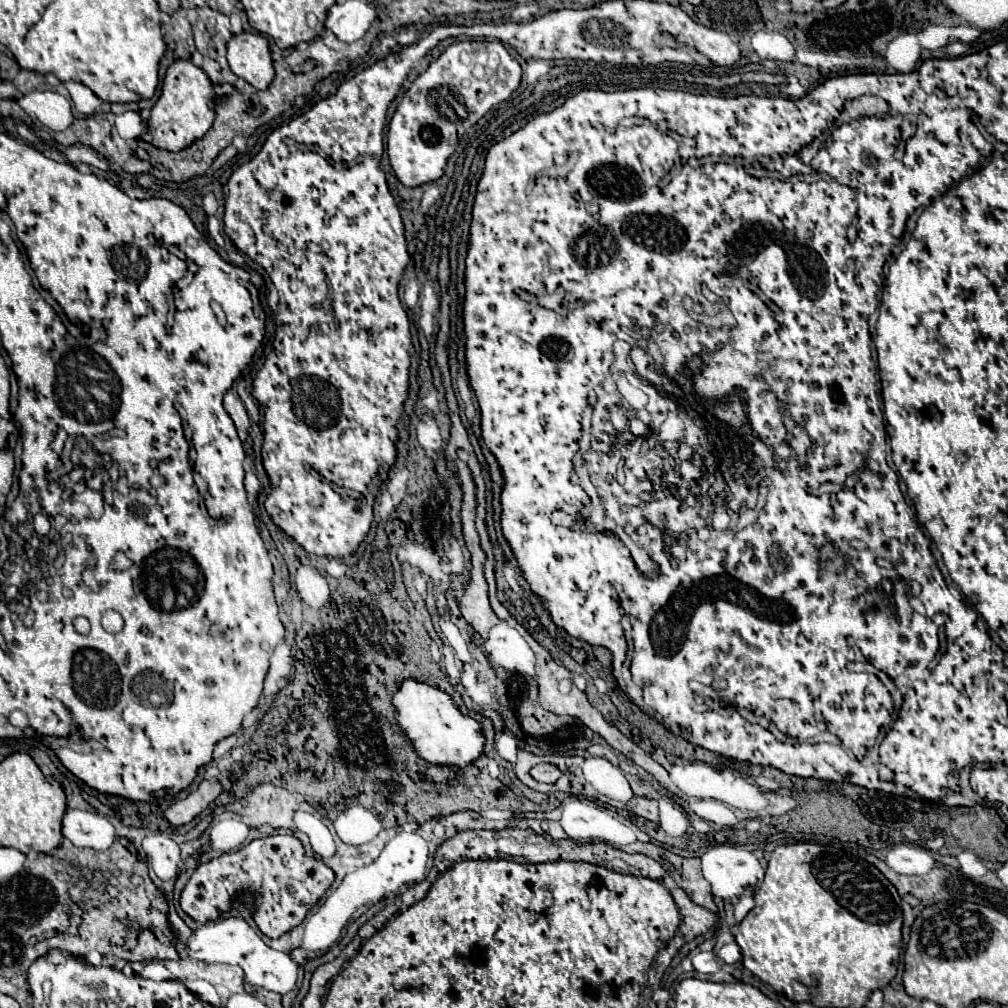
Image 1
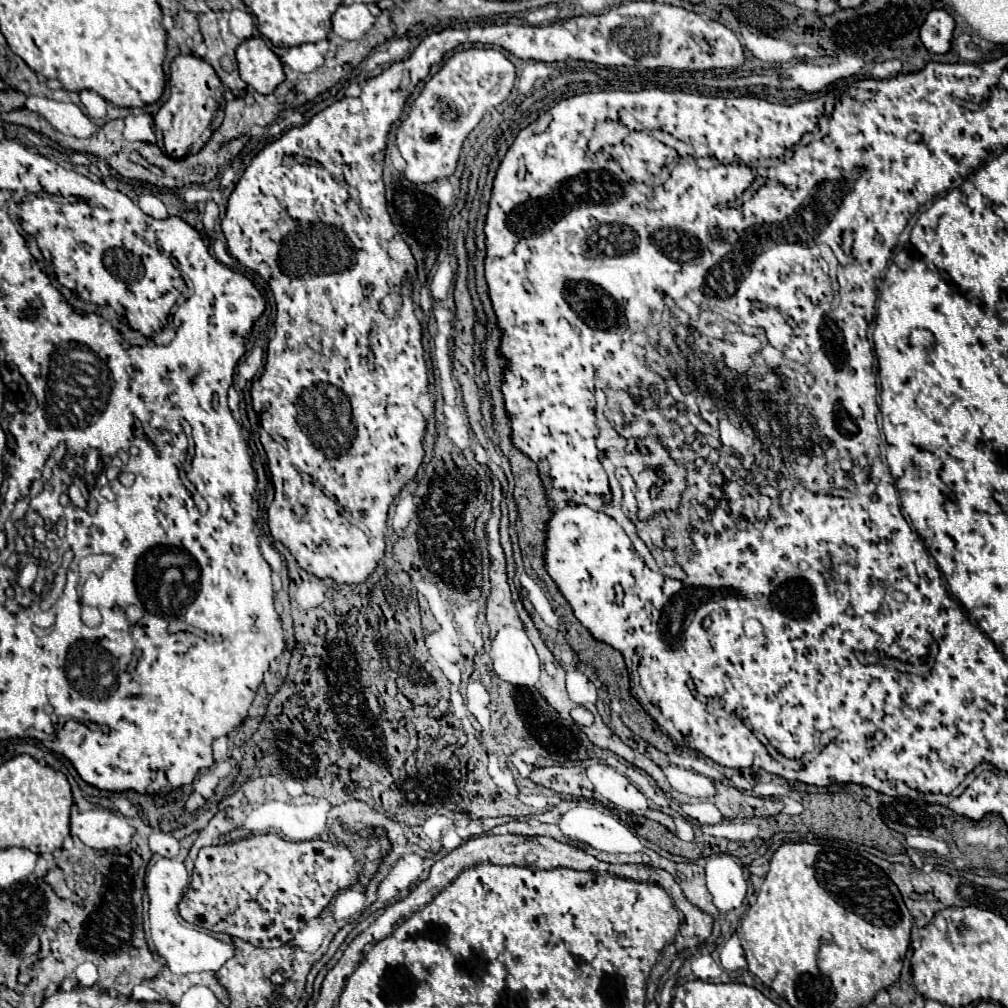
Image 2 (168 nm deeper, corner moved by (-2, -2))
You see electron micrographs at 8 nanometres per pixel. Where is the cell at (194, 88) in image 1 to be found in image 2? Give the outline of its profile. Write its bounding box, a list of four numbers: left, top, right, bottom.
[154,56,224,158]

